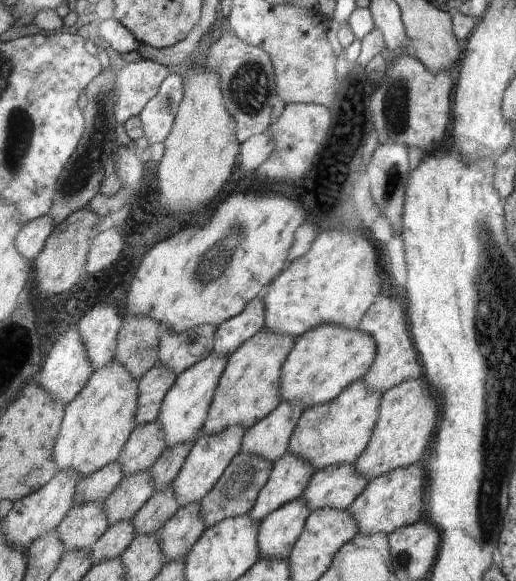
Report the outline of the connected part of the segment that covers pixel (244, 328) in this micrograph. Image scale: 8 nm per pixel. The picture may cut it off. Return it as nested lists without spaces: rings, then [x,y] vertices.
[[[255,299],[242,314],[219,326],[212,352],[221,357],[233,355],[243,343],[249,342],[259,331],[264,329],[264,310],[261,299]]]

